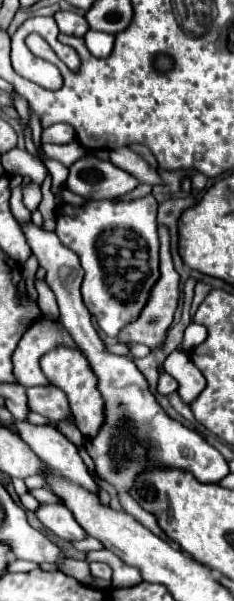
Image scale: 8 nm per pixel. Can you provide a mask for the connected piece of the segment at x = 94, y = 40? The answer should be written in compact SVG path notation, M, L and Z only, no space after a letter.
M87 31L83 35L83 41L85 41L85 47L89 49L91 55L95 57L107 57L113 49L113 41L115 37L111 33L101 33L101 31Z

